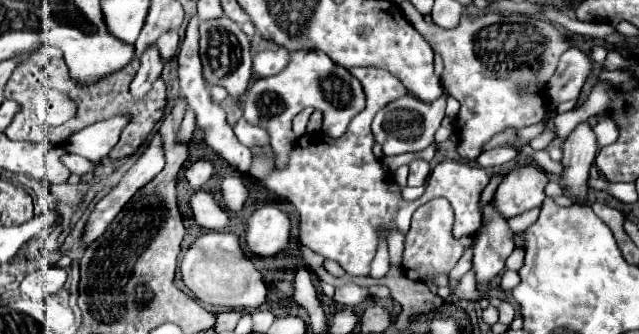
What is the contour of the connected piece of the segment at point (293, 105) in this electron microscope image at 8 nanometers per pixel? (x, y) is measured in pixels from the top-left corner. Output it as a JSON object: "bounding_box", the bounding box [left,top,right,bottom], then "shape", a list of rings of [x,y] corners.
{"bounding_box":[243,51,365,169],"shape":[[[295,51],[287,69],[273,77],[257,79],[243,99],[243,117],[247,123],[269,131],[277,169],[283,169],[289,161],[289,151],[293,149],[291,121],[305,107],[323,109],[325,133],[329,131],[331,137],[341,137],[351,119],[365,109],[365,93],[361,83],[347,69],[335,65],[323,51]]]}

